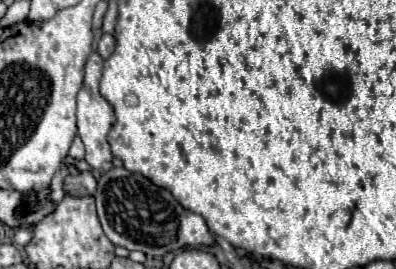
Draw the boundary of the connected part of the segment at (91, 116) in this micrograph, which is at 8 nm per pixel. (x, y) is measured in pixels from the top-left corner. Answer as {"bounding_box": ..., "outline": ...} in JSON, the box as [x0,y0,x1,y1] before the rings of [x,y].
{"bounding_box":[76,52,116,172],"outline":[[[92,52],[88,62],[86,62],[86,68],[84,68],[84,84],[78,92],[78,112],[76,112],[78,134],[86,146],[86,162],[98,172],[106,172],[112,168],[112,152],[110,152],[110,146],[106,142],[106,134],[116,120],[112,106],[98,92],[98,84],[102,78],[102,64],[104,64],[104,60],[98,56],[98,52]]]}

